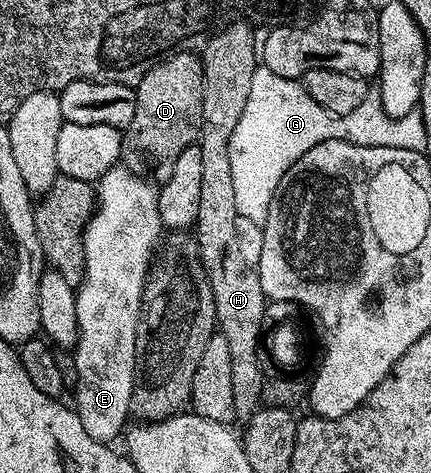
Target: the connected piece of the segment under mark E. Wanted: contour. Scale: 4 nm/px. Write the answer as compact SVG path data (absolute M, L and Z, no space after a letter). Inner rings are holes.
M122 164L114 166L98 179L94 213L82 231L82 277L76 286L78 341L72 350L79 372L76 409L80 424L84 424L84 432L88 432L88 436L97 442L113 443L113 438L123 433L127 425L126 418L131 417L130 401L136 368L136 324L138 314L142 311L142 293L152 267L152 255L163 234L164 227L158 211L158 190L153 181Z

